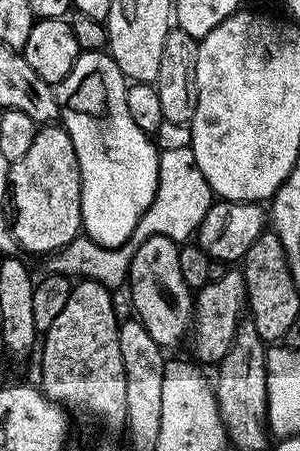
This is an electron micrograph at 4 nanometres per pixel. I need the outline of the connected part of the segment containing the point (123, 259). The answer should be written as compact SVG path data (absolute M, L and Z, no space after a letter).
M192 145L183 148L162 150L157 155L159 176L157 177L157 195L152 204L143 212L135 232L119 248L103 248L95 244L95 240L79 236L71 240L57 253L48 255L44 259L49 274L62 274L70 280L90 278L103 284L110 292L126 285L129 276L129 265L133 254L145 240L151 236L167 236L171 241L185 244L196 235L203 224L209 209L213 207L215 195L213 189L207 184L207 176L199 172L199 164L195 164L195 152Z

